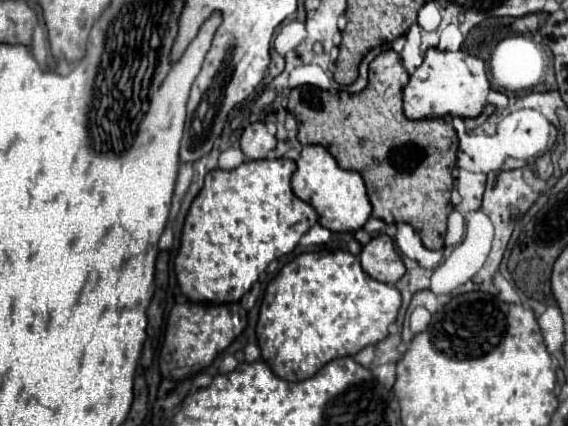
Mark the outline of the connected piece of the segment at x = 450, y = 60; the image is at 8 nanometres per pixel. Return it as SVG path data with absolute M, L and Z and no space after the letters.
M428 49L422 65L410 75L410 83L404 89L404 115L408 119L428 117L476 117L486 105L490 83L486 77L484 61L464 51L440 51Z

